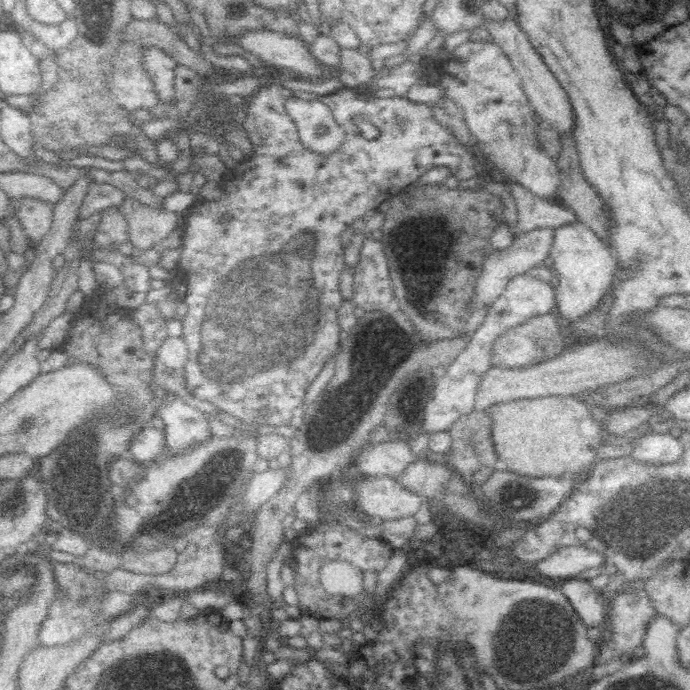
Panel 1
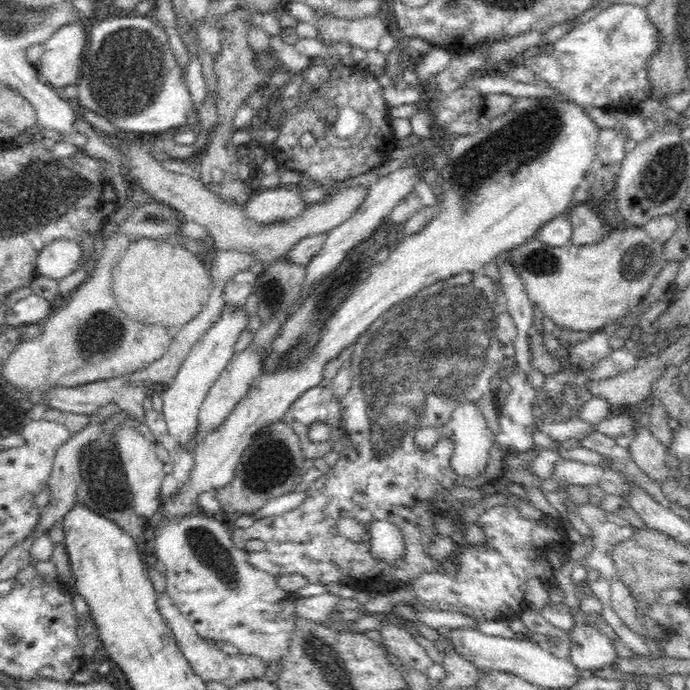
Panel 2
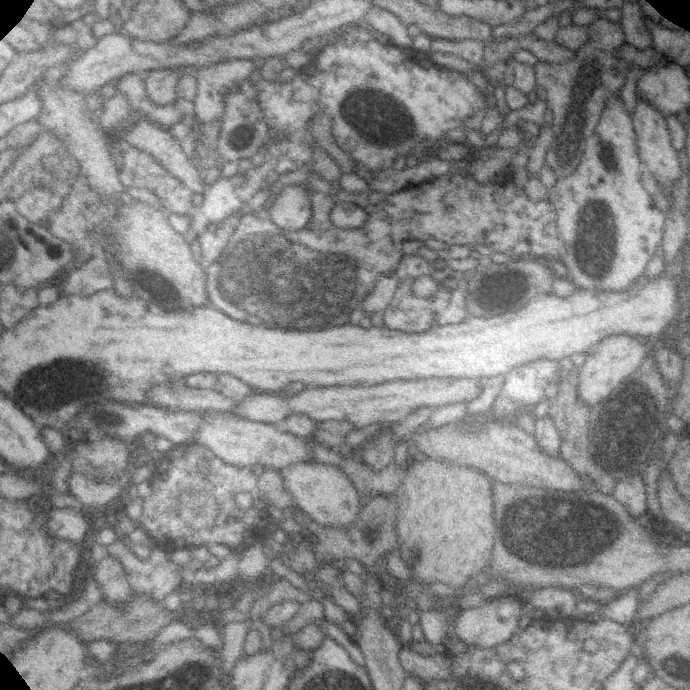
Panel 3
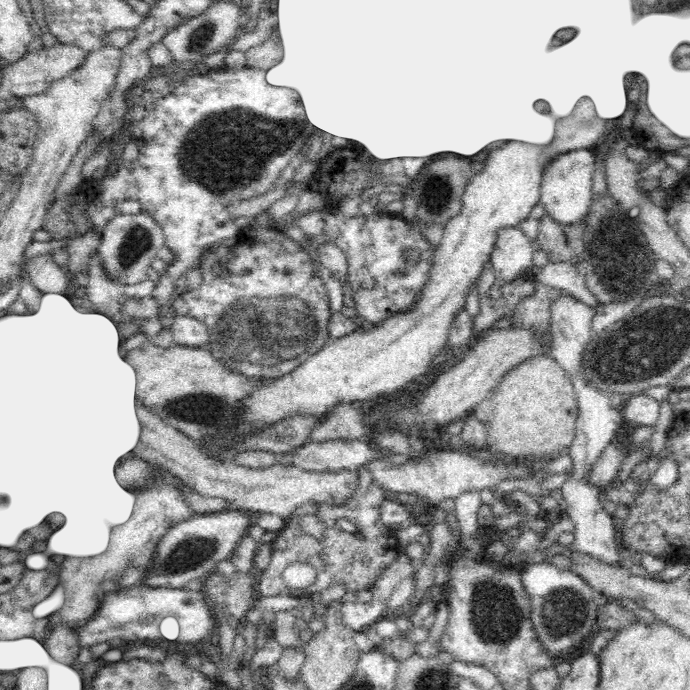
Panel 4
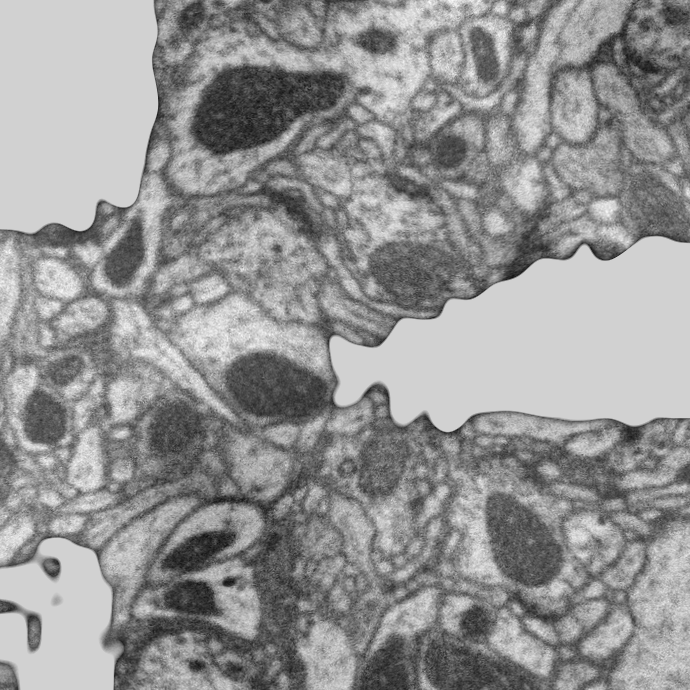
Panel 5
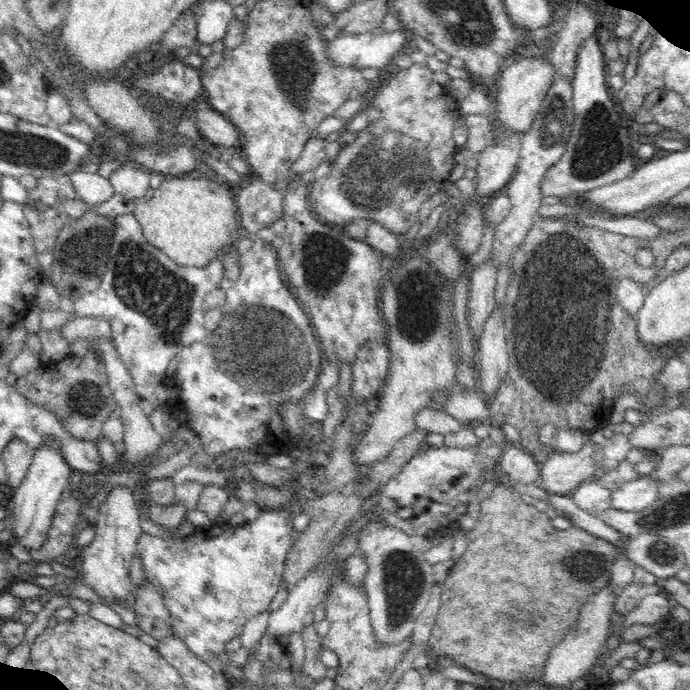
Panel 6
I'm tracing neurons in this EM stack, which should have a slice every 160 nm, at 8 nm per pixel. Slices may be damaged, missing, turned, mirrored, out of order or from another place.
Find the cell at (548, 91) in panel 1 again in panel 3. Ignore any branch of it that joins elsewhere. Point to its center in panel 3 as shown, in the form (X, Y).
(658, 156)

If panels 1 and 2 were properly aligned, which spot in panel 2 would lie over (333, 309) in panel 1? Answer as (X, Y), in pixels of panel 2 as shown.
(353, 380)

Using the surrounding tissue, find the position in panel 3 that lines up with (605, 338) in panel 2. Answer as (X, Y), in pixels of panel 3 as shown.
(123, 176)

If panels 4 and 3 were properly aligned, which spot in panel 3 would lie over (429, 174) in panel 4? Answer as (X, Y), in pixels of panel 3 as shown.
(522, 256)

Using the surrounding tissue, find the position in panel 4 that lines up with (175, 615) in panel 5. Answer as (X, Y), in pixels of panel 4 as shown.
(140, 636)

